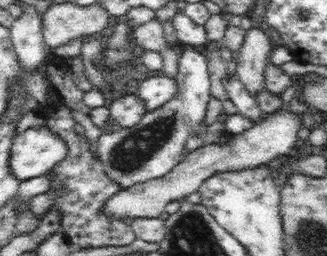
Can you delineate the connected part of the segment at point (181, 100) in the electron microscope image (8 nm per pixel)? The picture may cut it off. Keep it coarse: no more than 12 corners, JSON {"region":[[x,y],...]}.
{"region":[[206,57],[178,59],[176,95],[98,137],[122,190],[164,177],[207,127]]}

